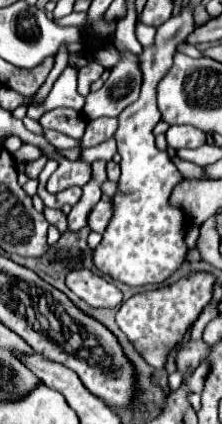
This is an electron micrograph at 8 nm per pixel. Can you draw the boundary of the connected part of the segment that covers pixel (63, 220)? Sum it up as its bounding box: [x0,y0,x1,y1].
[43,209,67,233]

